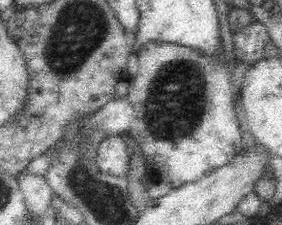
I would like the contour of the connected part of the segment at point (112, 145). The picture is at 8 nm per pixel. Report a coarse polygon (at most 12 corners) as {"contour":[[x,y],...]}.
{"contour":[[120,135],[99,142],[97,167],[126,178],[129,147]]}

